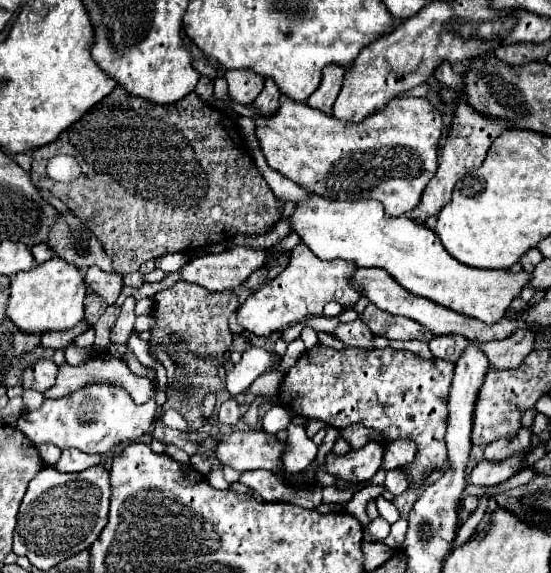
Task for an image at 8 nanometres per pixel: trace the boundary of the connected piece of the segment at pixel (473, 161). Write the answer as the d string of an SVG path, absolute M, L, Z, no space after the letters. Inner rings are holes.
M459 103L457 109L455 109L455 115L453 115L453 121L451 121L451 127L447 131L447 139L443 141L441 149L439 149L439 167L437 167L437 173L435 177L427 183L425 191L423 191L423 197L421 197L421 203L407 213L407 217L411 219L417 219L421 223L425 223L429 217L437 217L441 207L445 203L449 203L451 199L451 193L453 193L453 187L455 183L467 175L469 171L481 167L491 143L497 139L497 135L501 131L505 131L509 125L505 121L499 121L499 119L491 119L491 117L485 117L481 113L477 113L473 107L469 107L467 103Z

